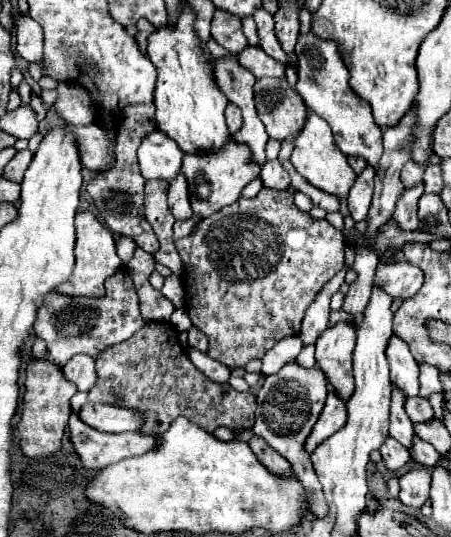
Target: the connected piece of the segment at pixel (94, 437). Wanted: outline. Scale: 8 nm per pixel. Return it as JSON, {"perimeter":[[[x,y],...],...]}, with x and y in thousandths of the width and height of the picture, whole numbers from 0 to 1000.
{"perimeter":[[[169,769],[155,773],[151,784],[155,821],[164,829],[169,847],[177,851],[191,873],[226,873],[248,862],[262,862],[293,847],[319,847],[341,836],[350,814],[310,810],[310,806],[226,806],[191,795]]]}

